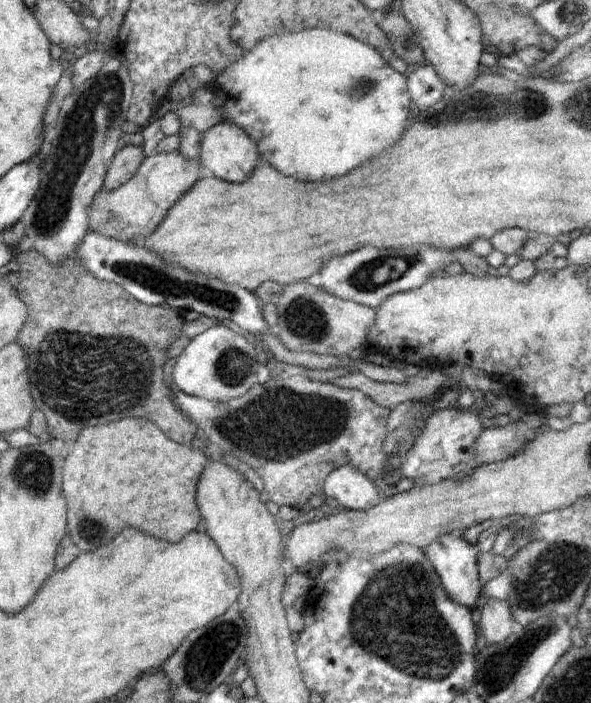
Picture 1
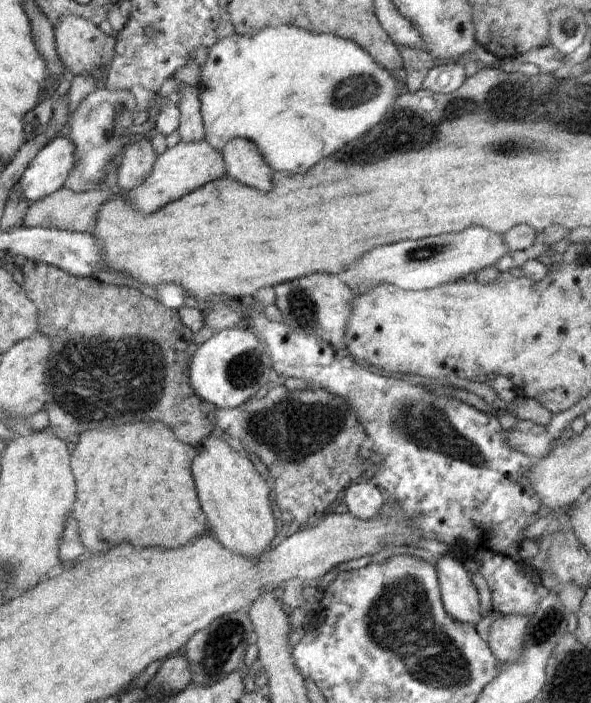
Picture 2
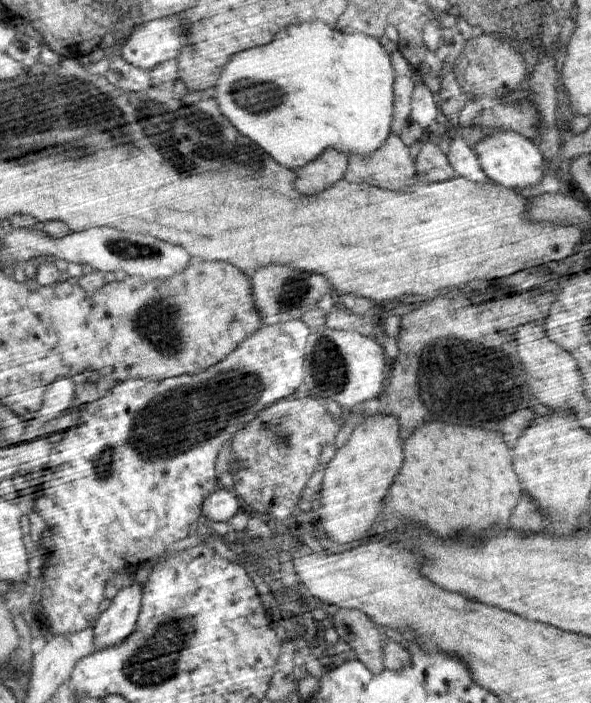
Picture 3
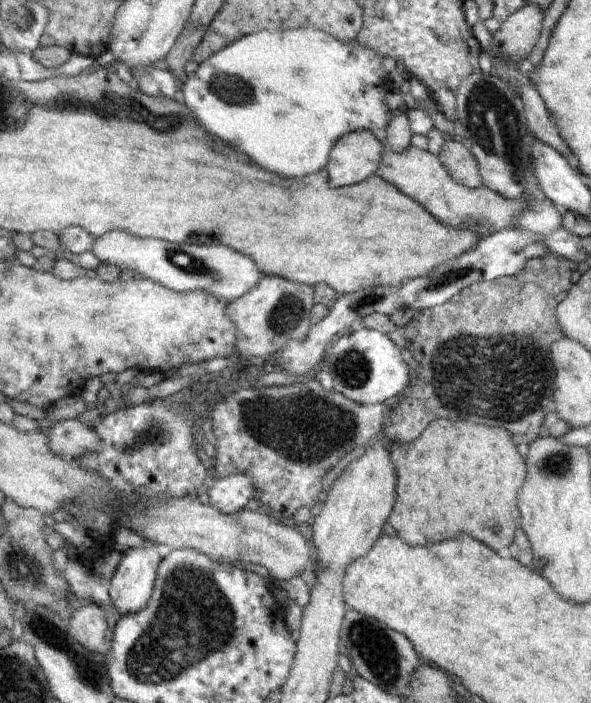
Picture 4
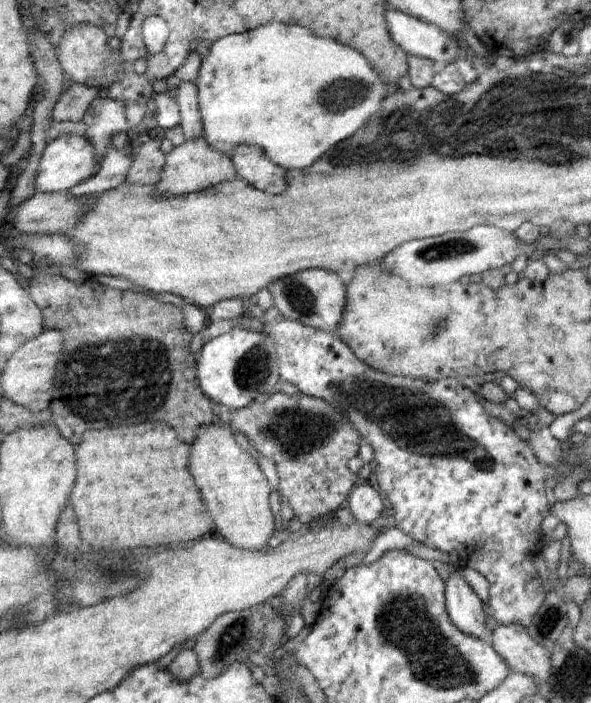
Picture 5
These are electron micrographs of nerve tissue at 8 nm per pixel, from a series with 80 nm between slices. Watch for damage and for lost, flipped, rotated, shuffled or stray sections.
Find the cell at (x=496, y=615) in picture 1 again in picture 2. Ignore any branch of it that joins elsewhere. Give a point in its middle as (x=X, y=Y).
(x=506, y=637)

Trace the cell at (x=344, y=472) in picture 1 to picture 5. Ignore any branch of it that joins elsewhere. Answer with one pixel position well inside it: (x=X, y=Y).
(x=366, y=505)

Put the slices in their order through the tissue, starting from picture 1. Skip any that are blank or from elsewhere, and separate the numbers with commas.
1, 4, 2, 5, 3

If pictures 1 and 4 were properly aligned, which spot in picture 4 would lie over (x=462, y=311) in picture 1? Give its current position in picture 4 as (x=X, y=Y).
(x=128, y=311)

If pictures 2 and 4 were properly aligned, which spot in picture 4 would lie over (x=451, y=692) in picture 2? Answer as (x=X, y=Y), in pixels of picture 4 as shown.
(x=139, y=692)

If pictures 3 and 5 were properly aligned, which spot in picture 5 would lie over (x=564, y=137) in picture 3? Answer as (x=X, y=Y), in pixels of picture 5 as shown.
(x=26, y=137)

